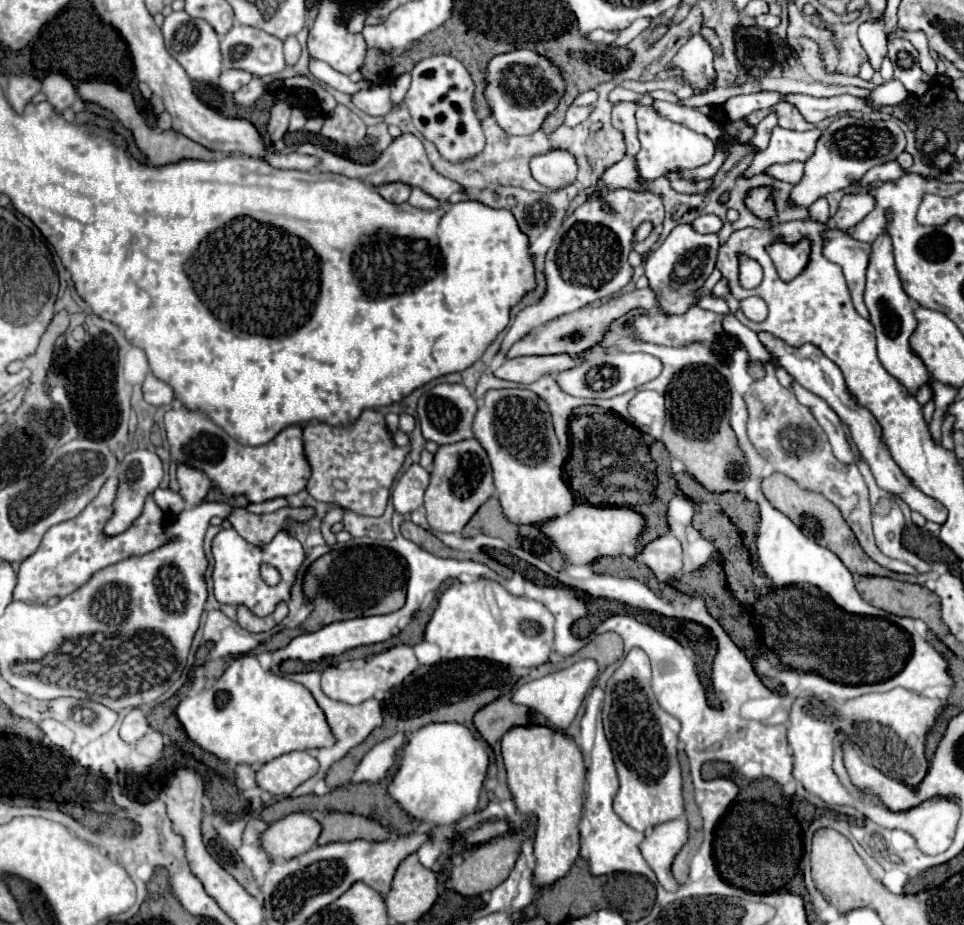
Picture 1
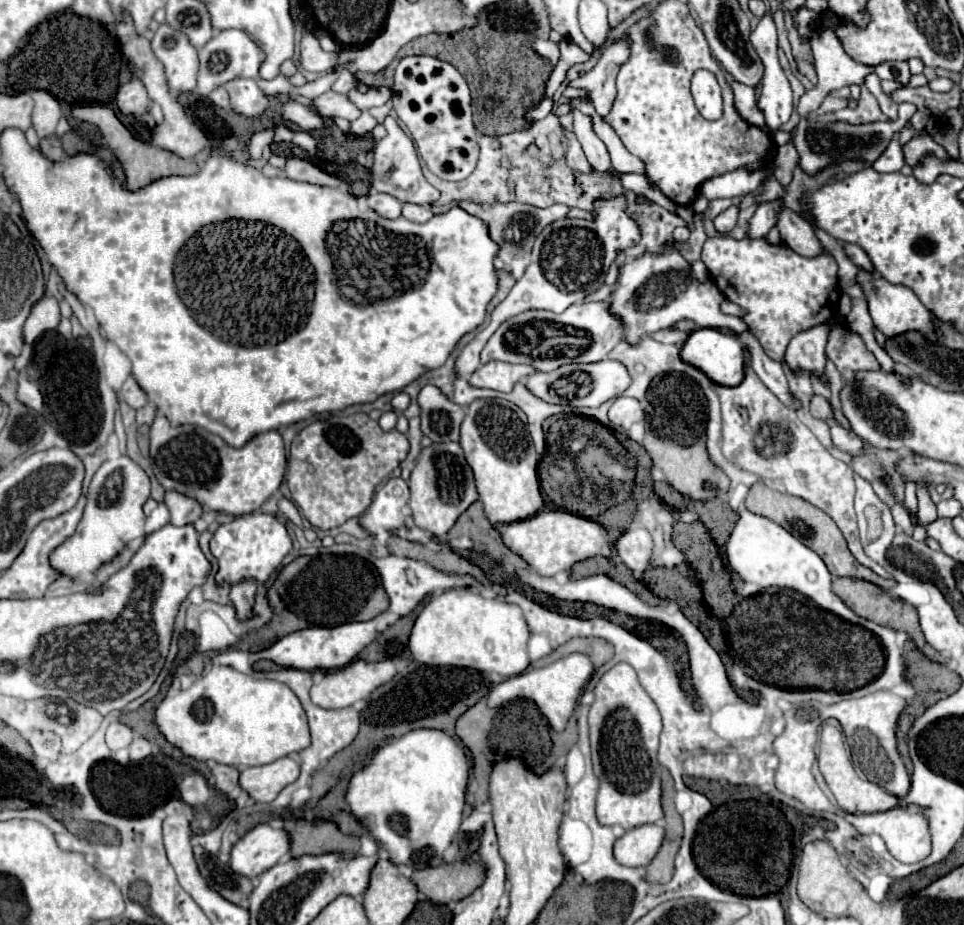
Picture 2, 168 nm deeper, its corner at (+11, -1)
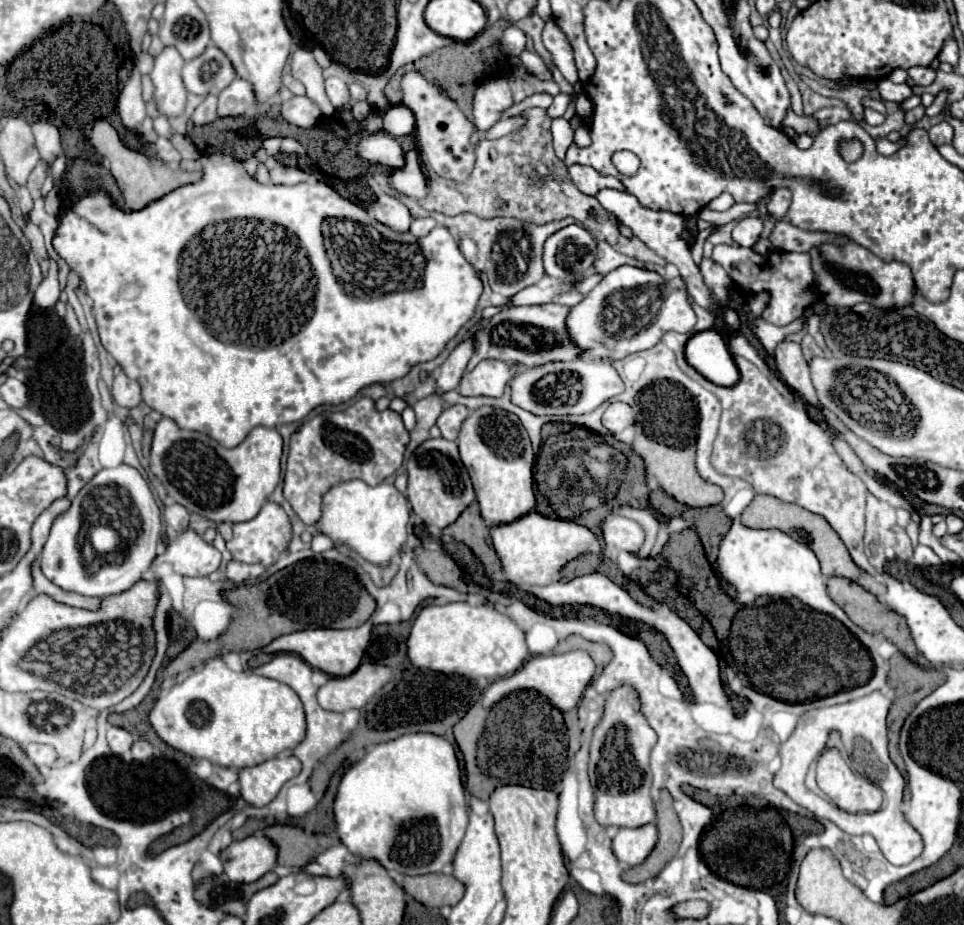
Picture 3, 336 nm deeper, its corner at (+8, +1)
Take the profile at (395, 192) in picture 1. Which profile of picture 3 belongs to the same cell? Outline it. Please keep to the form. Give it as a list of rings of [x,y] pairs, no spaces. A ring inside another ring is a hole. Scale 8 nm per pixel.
[[[382,196],[378,198],[372,206],[370,206],[370,214],[384,226],[392,228],[394,232],[402,234],[402,232],[408,232],[410,230],[410,222],[412,222],[412,216],[408,212],[408,208],[392,198],[392,196]]]

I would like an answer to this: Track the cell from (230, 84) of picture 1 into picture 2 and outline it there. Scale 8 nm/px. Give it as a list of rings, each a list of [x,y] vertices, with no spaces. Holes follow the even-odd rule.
[[[235,78],[225,84],[225,90],[229,92],[233,110],[243,116],[259,116],[267,108],[267,98],[255,80]]]

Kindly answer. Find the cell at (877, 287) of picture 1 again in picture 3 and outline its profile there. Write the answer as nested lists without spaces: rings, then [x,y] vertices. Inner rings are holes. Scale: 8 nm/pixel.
[[[780,220],[780,222],[776,222],[768,240],[772,242],[776,252],[808,252],[808,248],[812,244],[820,244],[820,240],[838,242],[838,236],[820,234],[820,232],[804,232],[802,228],[796,228],[796,226],[788,224],[786,220]]]

